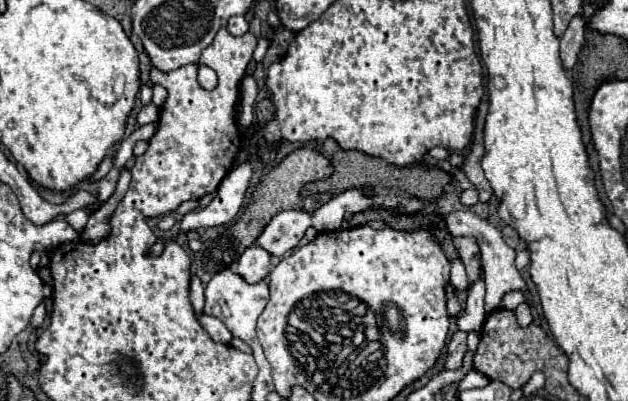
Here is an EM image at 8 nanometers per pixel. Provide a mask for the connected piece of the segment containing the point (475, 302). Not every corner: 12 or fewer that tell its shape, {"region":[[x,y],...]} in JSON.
{"region":[[484,273],[468,289],[460,331],[476,331],[486,319]]}

